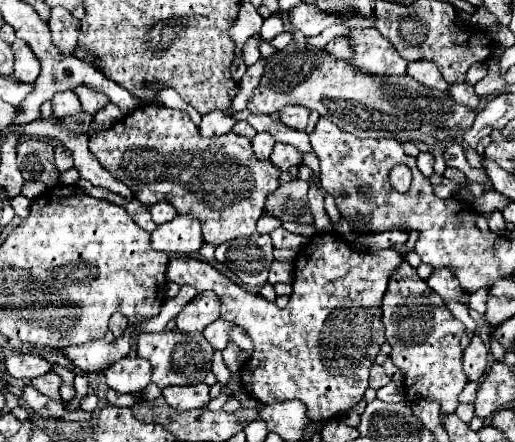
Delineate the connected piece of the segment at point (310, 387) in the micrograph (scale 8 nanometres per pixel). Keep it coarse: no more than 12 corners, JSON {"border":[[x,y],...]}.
{"border":[[316,234],[284,310],[210,264],[166,276],[214,290],[256,348],[262,404],[320,422],[364,398],[380,308],[404,258]]}

